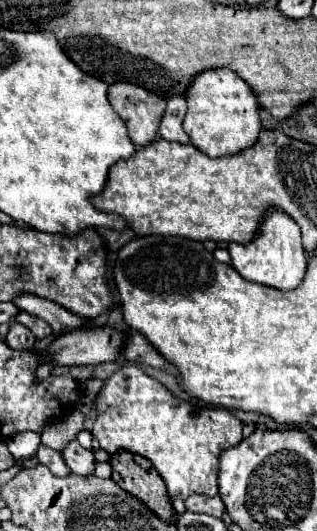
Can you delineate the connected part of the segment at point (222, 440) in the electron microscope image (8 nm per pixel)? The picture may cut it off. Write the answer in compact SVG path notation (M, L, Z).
M122 366L108 380L104 380L104 386L94 404L80 406L76 410L84 416L90 416L90 412L96 414L92 436L100 442L101 449L109 454L120 450L130 450L134 454L148 458L158 470L158 474L162 476L172 502L178 496L186 500L192 494L216 496L218 494L218 458L224 450L236 446L242 440L242 422L230 410L192 406L184 400L178 400L160 382L144 374L138 366Z

